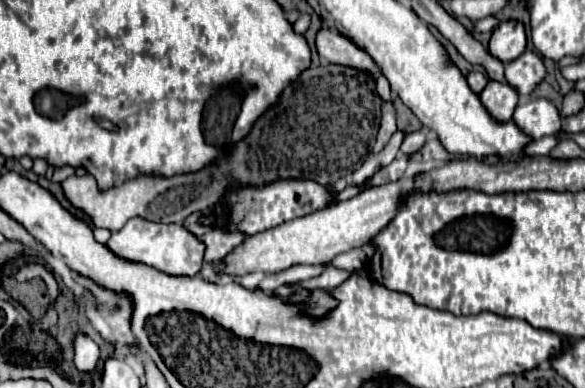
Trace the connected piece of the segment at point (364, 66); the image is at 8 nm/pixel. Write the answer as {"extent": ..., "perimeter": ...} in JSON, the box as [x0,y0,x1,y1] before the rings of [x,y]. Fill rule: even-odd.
{"extent":[316,29,392,103],"perimeter":[[[320,29],[318,35],[316,35],[316,47],[318,47],[318,55],[328,63],[354,67],[358,71],[370,73],[374,83],[376,83],[376,91],[378,91],[380,99],[384,103],[392,101],[390,85],[388,85],[386,77],[382,75],[382,71],[378,69],[378,65],[374,63],[374,59],[366,51],[358,49],[350,39],[342,37],[338,31]]]}

